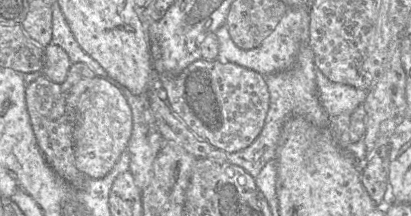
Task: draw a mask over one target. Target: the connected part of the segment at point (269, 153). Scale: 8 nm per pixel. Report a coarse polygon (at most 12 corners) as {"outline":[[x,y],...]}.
{"outline":[[312,50],[265,76],[270,100],[263,128],[228,162],[256,178],[276,157],[292,117],[322,129],[331,117],[318,98]]}

